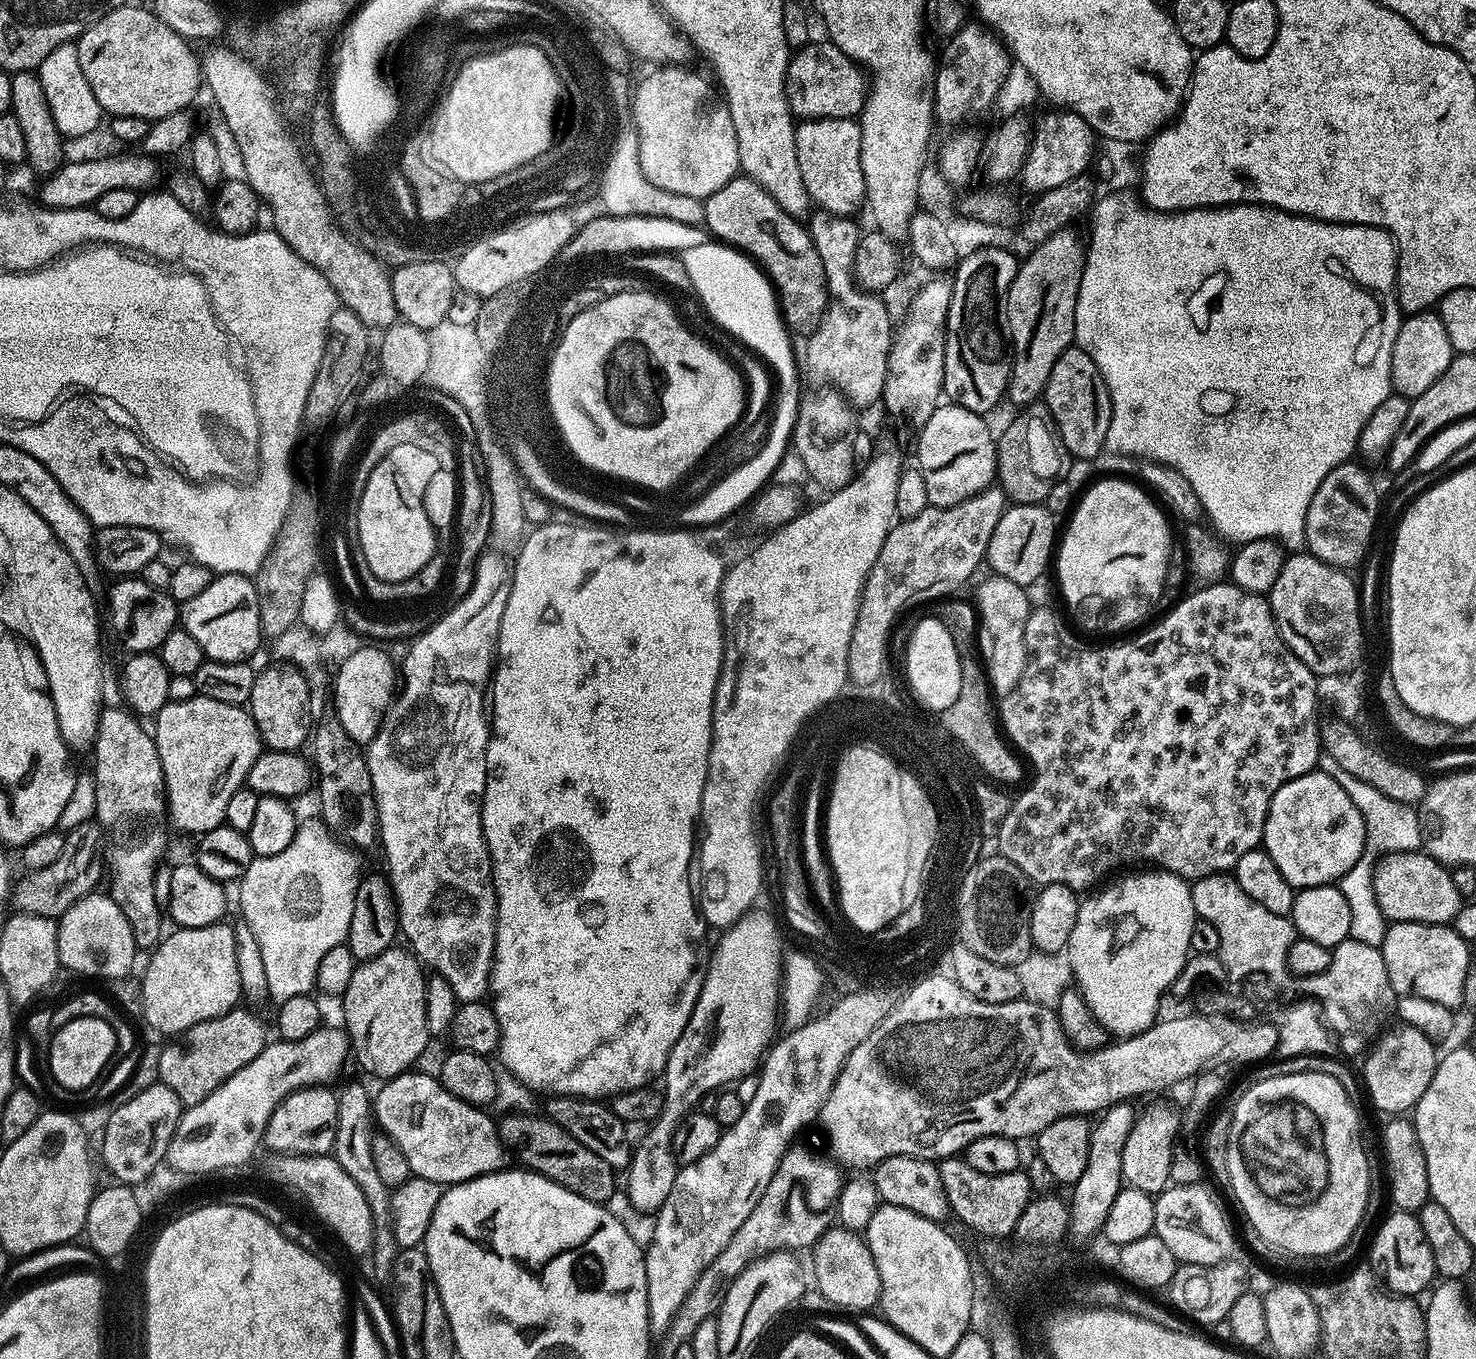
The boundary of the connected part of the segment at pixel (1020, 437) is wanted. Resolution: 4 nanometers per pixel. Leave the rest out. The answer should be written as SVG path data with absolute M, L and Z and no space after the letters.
M1033 403L1021 412L1024 413L1014 417L996 440L996 480L1012 504L1040 504L1047 501L1050 490L1056 485L1056 481L1061 479L1066 468L1066 456L1056 434L1056 425L1052 423L1052 415L1048 413L1043 403Z

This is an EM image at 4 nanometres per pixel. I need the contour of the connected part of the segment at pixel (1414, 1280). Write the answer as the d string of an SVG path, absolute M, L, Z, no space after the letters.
M1392 1210L1389 1213L1372 1240L1371 1263L1378 1269L1389 1292L1394 1292L1397 1296L1419 1297L1421 1295L1419 1292L1433 1283L1432 1276L1437 1275L1430 1242L1426 1242L1426 1234L1422 1234L1419 1215L1399 1210Z

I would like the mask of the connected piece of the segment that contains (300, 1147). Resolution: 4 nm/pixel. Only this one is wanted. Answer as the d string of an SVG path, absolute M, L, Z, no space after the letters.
M328 1086L300 1088L278 1105L264 1131L263 1147L290 1156L327 1156L336 1146L338 1126L337 1093Z

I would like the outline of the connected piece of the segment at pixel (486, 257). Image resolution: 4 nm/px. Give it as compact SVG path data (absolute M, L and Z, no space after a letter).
M559 208L553 212L516 218L503 228L489 232L473 240L454 260L456 286L459 291L469 292L481 298L497 295L499 291L520 282L531 280L544 271L544 260L569 234L575 235L578 224L572 221L571 211Z

